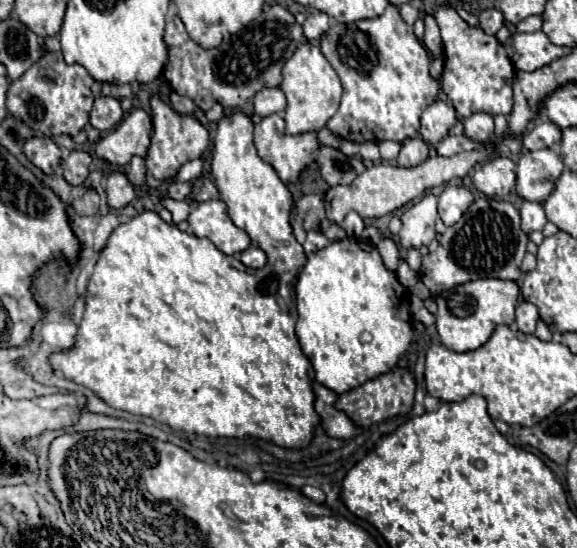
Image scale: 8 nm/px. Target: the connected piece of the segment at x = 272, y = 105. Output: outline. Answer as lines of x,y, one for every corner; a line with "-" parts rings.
262,88
254,96
254,112
258,116
280,114
286,110
286,96
280,88

